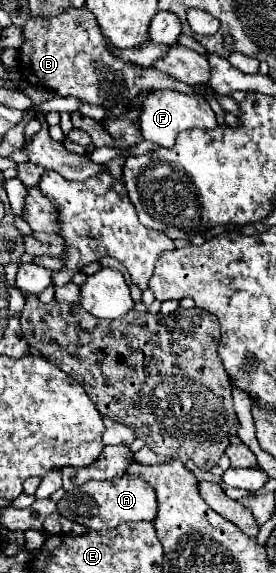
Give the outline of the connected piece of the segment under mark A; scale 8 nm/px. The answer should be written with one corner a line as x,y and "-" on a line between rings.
122,475
112,481
88,481
82,487
66,491
60,499
60,513
80,525
86,525
94,531
116,529
116,525
126,521
154,521
156,517
156,495
152,485
140,477

